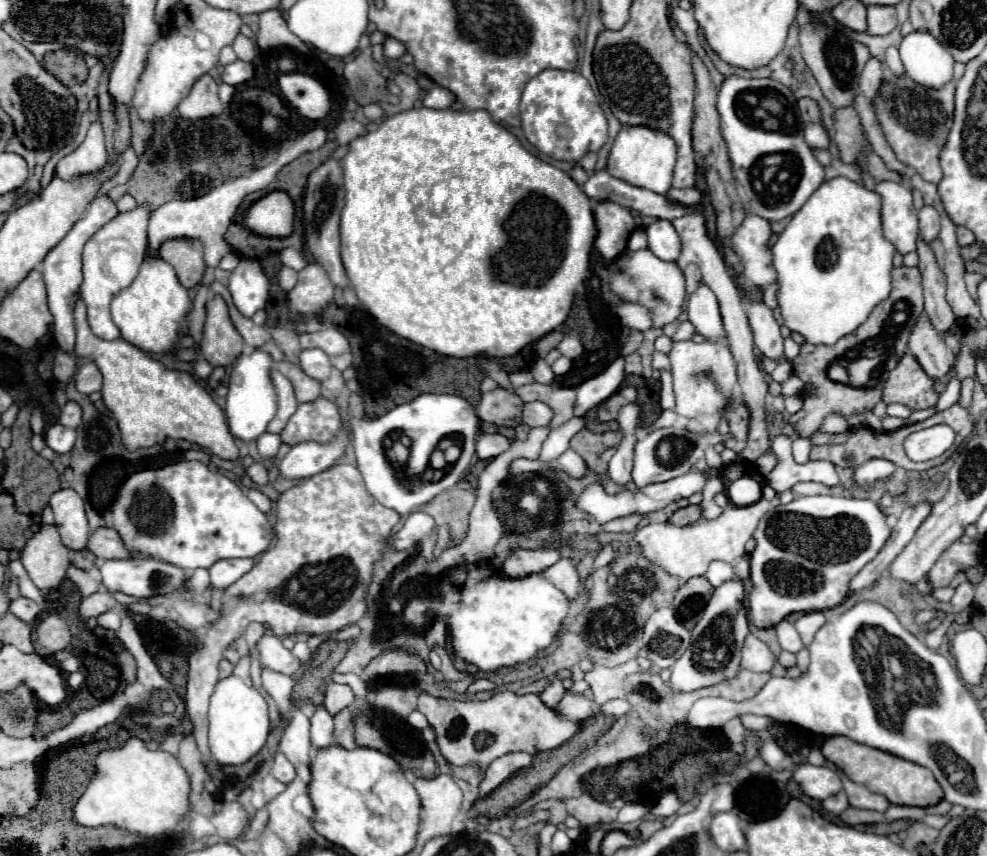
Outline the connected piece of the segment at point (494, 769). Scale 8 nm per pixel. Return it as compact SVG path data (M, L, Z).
M516 751L516 753L506 753L502 757L498 757L486 773L486 779L480 783L478 787L478 795L486 797L492 789L496 789L500 783L504 783L514 771L518 769L526 769L532 765L532 755L524 753L524 751Z

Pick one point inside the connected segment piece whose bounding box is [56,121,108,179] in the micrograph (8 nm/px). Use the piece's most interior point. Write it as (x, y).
(89, 156)

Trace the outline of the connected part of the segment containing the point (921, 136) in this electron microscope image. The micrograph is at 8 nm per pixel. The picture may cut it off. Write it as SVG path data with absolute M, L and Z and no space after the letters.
M908 75L888 77L882 81L874 97L874 113L878 125L896 153L898 161L916 169L916 173L930 181L940 183L942 169L938 155L946 143L954 117L954 83L946 83L942 89L926 89L914 83Z

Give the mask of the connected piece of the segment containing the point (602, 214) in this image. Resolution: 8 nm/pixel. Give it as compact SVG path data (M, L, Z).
M596 201L594 203L594 219L598 227L596 249L606 261L614 261L620 253L624 253L630 233L636 229L632 213L616 201Z

